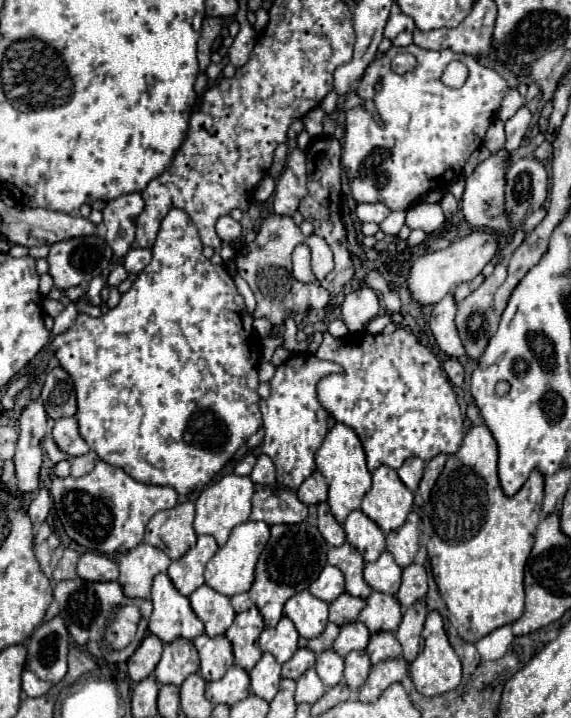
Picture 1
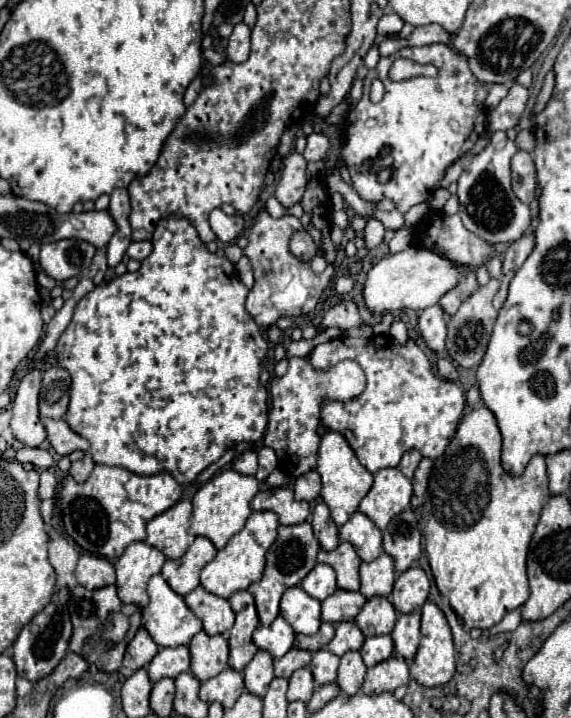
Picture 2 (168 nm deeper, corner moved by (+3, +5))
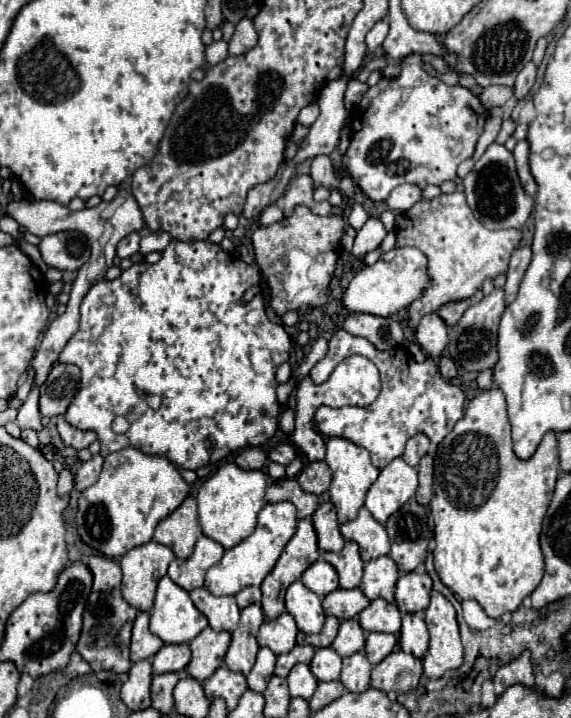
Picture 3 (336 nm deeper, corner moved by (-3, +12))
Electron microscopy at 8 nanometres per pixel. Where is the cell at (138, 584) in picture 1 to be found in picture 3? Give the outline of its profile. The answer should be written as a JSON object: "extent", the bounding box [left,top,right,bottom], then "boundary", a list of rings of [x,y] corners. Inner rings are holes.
{"extent":[120,542,174,612],"boundary":[[[146,542],[126,552],[120,560],[120,568],[124,574],[122,578],[124,600],[140,612],[150,612],[158,580],[166,574],[172,560],[174,552],[168,546],[156,542]]]}

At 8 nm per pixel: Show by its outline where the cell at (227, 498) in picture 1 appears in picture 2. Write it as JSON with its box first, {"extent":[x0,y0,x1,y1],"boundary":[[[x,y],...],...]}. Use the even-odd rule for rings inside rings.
{"extent":[190,469,258,549],"boundary":[[[224,469],[222,473],[218,473],[212,481],[208,481],[204,487],[200,487],[192,499],[192,519],[190,519],[190,531],[194,535],[204,535],[208,537],[216,549],[222,549],[226,545],[226,541],[238,533],[246,519],[250,517],[252,509],[250,509],[250,501],[252,497],[258,493],[258,479],[252,475],[242,475],[236,473],[234,469]]]}

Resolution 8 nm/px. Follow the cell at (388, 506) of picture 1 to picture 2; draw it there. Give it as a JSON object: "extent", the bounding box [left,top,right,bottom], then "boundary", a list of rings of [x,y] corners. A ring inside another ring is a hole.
{"extent":[358,469,412,529],"boundary":[[[380,469],[374,473],[374,485],[368,491],[368,495],[362,499],[358,509],[364,515],[368,515],[378,529],[384,529],[394,515],[400,515],[410,505],[410,497],[412,497],[410,479],[406,479],[398,469]]]}

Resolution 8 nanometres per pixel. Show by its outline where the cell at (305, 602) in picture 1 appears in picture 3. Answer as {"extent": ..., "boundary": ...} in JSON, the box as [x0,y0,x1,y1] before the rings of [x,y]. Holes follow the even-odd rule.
{"extent":[286,580,324,634],"boundary":[[[300,580],[292,582],[286,590],[286,610],[298,624],[298,630],[306,634],[316,634],[324,626],[322,600],[310,592]]]}

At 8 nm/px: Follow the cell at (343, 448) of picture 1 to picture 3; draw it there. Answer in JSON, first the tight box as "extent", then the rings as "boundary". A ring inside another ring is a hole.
{"extent":[326,438,378,522],"boundary":[[[328,438],[326,440],[326,464],[332,468],[332,484],[330,484],[330,498],[338,512],[338,522],[350,522],[358,516],[358,510],[364,506],[364,498],[368,488],[378,478],[378,470],[370,462],[370,452],[362,446],[352,444],[346,438]]]}

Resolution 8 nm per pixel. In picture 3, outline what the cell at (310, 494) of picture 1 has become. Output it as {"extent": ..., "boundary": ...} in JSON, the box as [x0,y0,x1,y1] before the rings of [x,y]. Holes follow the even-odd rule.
{"extent":[298,462,332,494],"boundary":[[[310,462],[298,474],[298,482],[300,482],[300,486],[302,486],[304,492],[322,494],[322,492],[328,490],[328,486],[332,482],[332,470],[328,468],[326,462]]]}

